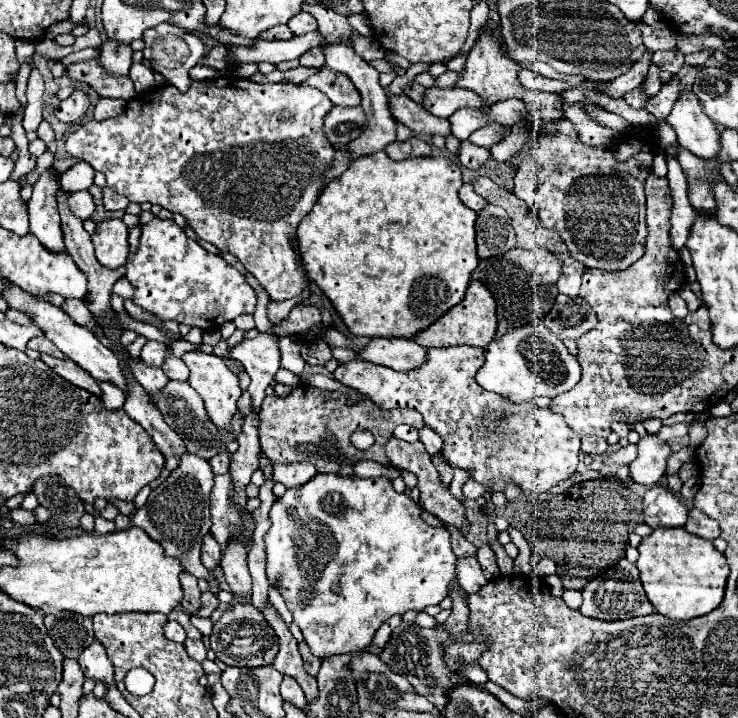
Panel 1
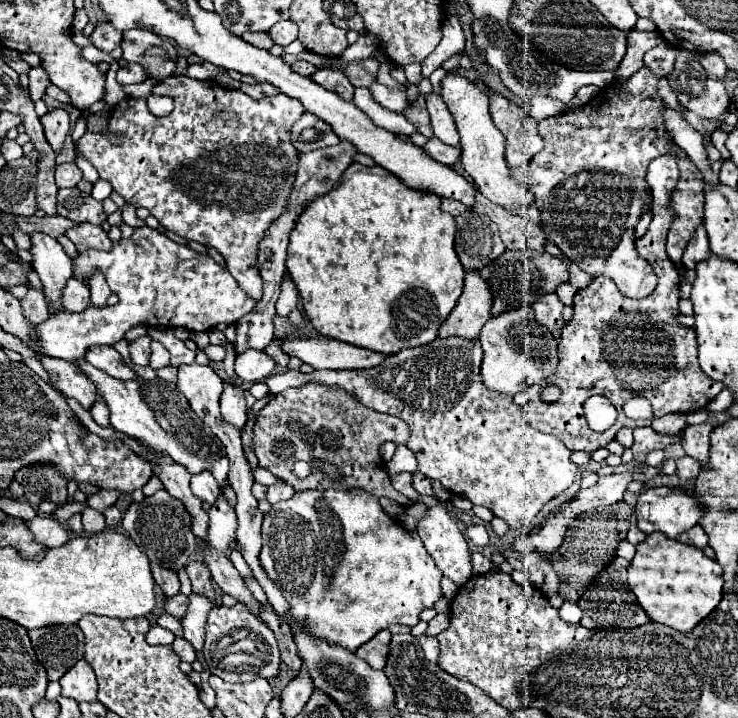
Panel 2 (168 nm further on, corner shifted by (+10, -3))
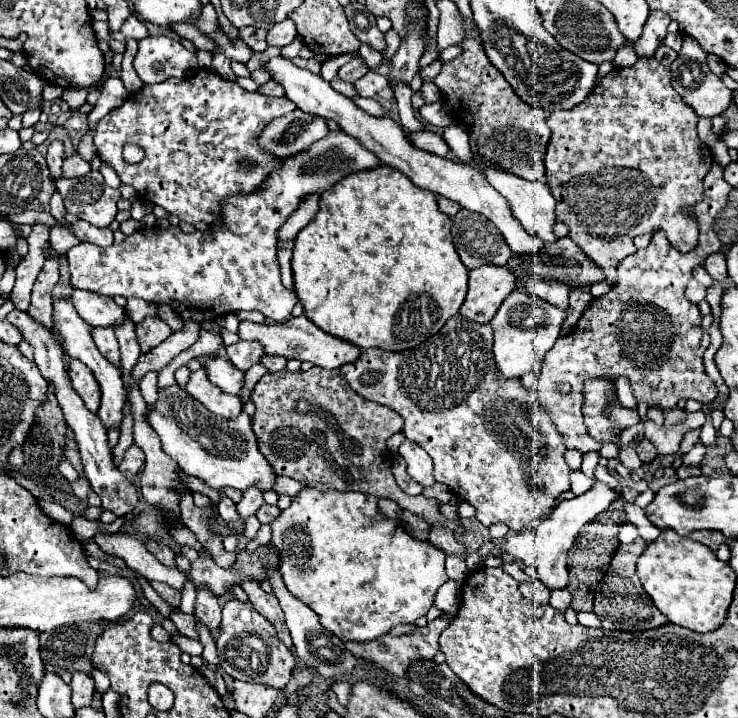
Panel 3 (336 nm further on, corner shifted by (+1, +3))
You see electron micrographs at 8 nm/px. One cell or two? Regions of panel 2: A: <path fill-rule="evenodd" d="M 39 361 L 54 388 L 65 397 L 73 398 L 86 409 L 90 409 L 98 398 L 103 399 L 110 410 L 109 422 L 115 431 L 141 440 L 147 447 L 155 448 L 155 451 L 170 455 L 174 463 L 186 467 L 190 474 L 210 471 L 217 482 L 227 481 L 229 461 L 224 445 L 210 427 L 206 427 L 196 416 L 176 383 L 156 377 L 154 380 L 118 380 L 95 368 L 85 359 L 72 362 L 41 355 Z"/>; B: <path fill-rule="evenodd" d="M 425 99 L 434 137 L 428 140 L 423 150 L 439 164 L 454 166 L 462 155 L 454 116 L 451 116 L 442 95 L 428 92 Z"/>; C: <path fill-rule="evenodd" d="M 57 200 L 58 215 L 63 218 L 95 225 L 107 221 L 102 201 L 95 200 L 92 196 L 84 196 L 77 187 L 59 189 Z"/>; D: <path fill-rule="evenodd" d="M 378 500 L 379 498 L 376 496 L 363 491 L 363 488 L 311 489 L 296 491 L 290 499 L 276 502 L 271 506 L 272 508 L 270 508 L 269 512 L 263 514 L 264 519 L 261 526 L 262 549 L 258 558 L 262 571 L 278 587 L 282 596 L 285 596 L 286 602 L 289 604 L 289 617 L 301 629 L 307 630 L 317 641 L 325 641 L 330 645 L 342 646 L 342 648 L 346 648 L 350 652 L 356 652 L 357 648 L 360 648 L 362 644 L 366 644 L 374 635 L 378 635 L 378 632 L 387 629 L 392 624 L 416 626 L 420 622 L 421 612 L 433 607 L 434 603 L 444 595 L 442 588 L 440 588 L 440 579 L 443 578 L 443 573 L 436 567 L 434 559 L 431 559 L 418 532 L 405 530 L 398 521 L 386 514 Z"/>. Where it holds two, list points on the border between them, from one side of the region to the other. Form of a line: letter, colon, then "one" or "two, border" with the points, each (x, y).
A: two, border (75, 362), (77, 367), (95, 387), (98, 397)
B: two, border (434, 137), (450, 145), (458, 145)
C: one
D: one

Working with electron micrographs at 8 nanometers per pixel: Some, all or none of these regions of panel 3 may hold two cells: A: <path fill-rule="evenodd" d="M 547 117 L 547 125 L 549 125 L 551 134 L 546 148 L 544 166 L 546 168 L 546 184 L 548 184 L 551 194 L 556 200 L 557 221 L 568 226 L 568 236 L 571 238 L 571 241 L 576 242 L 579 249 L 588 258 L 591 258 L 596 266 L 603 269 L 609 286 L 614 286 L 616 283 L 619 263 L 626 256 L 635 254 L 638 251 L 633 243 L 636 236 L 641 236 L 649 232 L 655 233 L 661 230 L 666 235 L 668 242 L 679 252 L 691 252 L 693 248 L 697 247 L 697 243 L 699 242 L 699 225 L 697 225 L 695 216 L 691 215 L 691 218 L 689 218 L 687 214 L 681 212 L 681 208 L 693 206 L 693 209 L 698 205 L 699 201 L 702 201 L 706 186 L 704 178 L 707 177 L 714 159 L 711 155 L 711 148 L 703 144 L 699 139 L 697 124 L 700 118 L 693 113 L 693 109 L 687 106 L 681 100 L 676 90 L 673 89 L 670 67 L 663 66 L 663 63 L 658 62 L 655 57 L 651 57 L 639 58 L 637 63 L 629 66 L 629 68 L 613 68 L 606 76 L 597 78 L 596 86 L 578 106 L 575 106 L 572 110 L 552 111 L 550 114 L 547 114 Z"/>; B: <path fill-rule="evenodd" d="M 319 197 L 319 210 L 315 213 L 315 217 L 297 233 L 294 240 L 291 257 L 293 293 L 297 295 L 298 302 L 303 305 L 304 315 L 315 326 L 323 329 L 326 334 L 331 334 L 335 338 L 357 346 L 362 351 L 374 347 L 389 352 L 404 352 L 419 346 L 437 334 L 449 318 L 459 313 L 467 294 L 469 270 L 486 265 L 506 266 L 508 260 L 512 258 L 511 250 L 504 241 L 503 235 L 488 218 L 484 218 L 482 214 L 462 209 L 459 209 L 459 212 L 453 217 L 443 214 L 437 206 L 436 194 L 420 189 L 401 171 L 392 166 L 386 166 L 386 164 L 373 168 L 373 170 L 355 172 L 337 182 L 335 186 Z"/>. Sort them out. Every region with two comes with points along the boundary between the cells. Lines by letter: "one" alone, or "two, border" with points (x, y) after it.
A: one
B: two, border (450, 217), (450, 235), (456, 254), (460, 262), (468, 270)

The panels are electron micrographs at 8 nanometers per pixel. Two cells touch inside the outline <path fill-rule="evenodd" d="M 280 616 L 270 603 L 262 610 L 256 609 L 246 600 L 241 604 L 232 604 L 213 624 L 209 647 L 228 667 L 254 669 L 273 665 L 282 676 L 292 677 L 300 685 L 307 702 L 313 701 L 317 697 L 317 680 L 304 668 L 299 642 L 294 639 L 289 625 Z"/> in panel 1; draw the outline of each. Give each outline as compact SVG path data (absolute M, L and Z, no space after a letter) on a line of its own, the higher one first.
M244 600L241 604L228 607L213 624L209 647L228 667L254 669L274 664L279 650L279 640L262 616L261 610Z
M270 603L264 606L261 613L279 640L279 650L273 667L282 673L282 676L292 677L304 691L307 702L313 701L313 698L317 697L317 680L304 668L299 642L290 633L289 625Z

